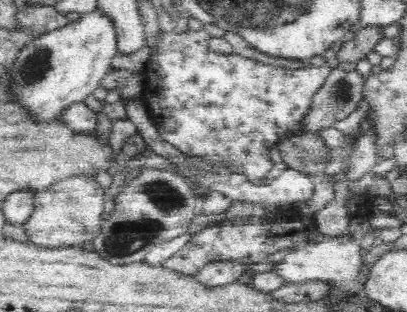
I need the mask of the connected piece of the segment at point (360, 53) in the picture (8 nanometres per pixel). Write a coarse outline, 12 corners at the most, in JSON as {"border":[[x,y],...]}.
{"border":[[381,29],[357,31],[337,53],[339,64],[365,60],[383,38]]}

